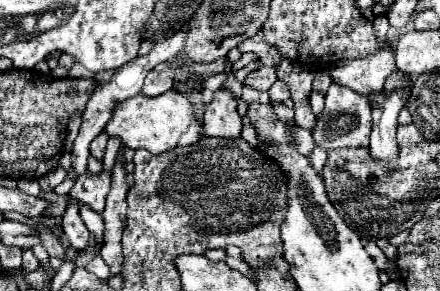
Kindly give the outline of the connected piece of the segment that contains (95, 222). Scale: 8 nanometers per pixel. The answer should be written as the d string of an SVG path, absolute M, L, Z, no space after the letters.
M78 202L82 220L85 222L88 230L95 236L96 254L99 254L103 244L104 222L101 214L91 210L85 204Z

